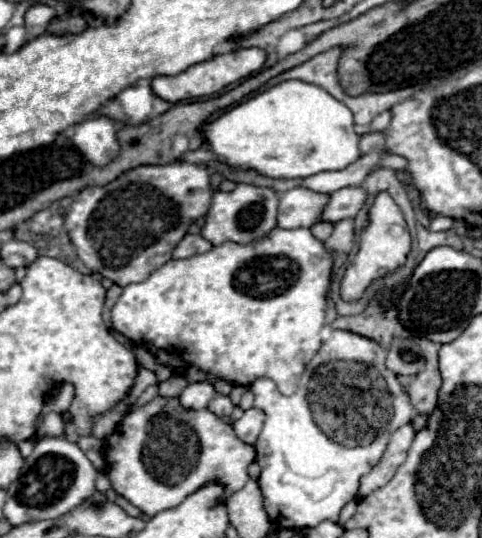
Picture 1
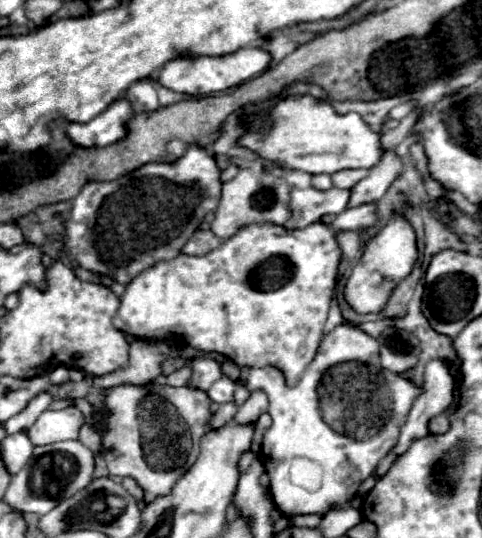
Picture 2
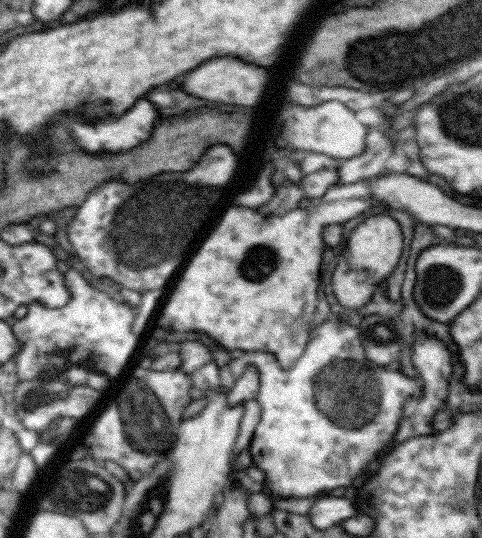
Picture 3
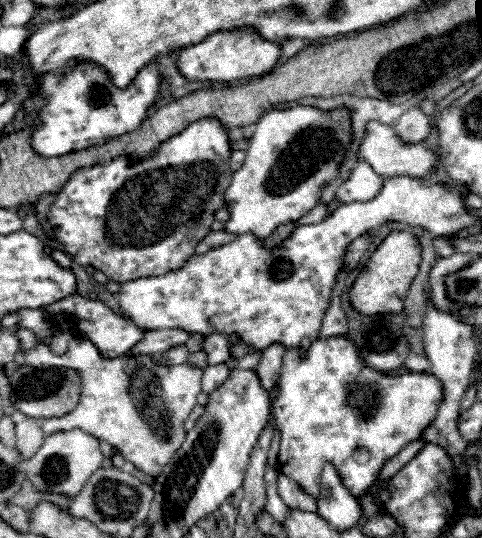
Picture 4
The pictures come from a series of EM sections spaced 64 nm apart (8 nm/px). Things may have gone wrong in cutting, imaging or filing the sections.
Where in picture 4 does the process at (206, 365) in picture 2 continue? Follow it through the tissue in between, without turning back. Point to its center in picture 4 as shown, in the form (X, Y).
(216, 346)

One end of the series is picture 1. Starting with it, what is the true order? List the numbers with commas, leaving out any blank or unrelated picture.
1, 2, 3, 4

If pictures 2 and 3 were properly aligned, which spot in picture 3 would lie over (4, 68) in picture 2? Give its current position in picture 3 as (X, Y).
(11, 72)

